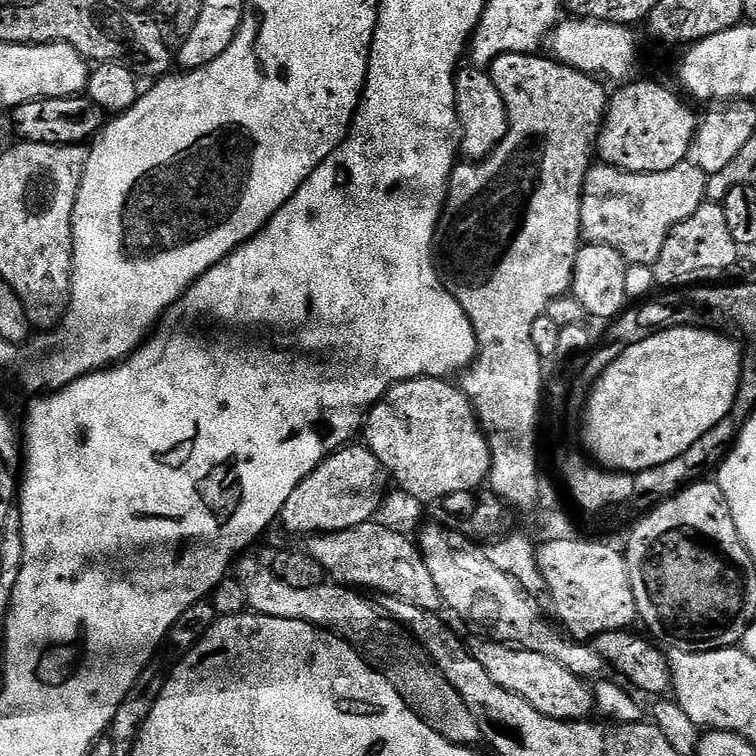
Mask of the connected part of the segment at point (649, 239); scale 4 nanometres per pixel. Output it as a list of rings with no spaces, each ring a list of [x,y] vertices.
[[[687,162],[661,172],[622,172],[610,164],[597,163],[584,179],[583,239],[590,244],[614,246],[629,264],[653,265],[666,246],[670,230],[705,203],[708,177],[709,173]]]

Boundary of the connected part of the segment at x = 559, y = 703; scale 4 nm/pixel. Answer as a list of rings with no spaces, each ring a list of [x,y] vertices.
[[[479,638],[471,641],[470,647],[474,658],[482,662],[486,674],[502,686],[502,690],[514,696],[526,698],[534,710],[538,710],[551,720],[582,720],[587,721],[594,712],[593,689],[584,684],[581,677],[575,676],[564,664],[554,662],[537,652],[525,648],[517,648],[511,644],[500,644],[497,640]]]

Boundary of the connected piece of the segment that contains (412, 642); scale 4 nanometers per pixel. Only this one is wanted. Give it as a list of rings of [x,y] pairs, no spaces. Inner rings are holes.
[[[243,560],[235,565],[234,576],[242,586],[247,607],[253,613],[301,620],[313,624],[315,628],[333,632],[352,645],[376,671],[382,673],[390,686],[398,690],[406,706],[410,706],[410,710],[422,717],[435,732],[450,742],[465,746],[475,745],[475,740],[481,739],[480,723],[474,714],[470,714],[450,682],[446,682],[436,663],[428,656],[428,651],[399,621],[385,614],[377,605],[376,609],[366,597],[359,596],[364,594],[336,582],[325,582],[310,590],[302,590],[282,582],[282,578],[278,578],[271,567],[260,568],[256,560]]]

